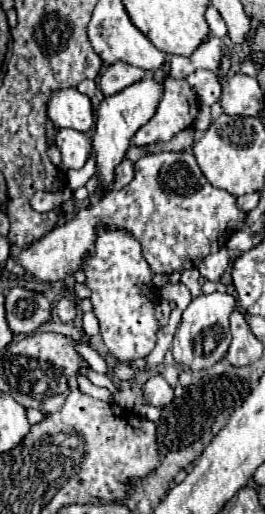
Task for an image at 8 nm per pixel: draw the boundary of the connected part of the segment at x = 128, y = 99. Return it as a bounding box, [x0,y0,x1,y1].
[92,77,162,191]

